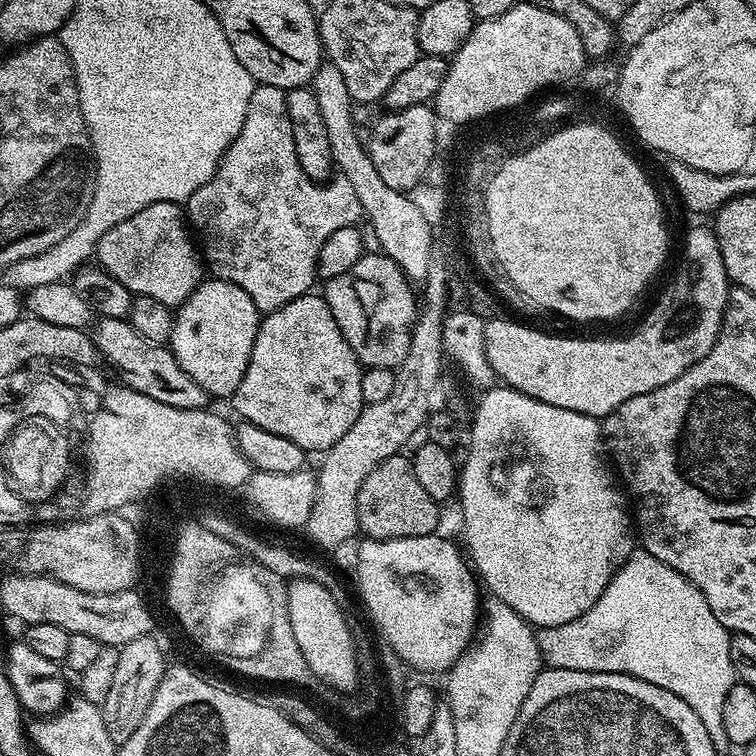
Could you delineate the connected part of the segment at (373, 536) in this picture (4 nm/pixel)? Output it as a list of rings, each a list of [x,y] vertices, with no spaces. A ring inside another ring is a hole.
[[[397,454],[383,460],[376,469],[362,482],[362,490],[358,490],[358,522],[360,532],[370,540],[393,540],[394,538],[418,538],[430,536],[437,531],[440,524],[441,505],[418,482],[418,474],[414,474],[414,466],[407,455]]]

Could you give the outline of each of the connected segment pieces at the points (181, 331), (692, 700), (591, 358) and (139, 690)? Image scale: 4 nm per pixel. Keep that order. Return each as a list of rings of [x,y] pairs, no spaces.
[[[205,279],[174,312],[170,347],[174,358],[178,358],[178,366],[182,366],[182,370],[186,370],[186,374],[190,374],[190,378],[194,378],[194,382],[198,382],[198,386],[202,386],[209,397],[235,397],[246,374],[246,366],[250,366],[250,354],[254,350],[254,338],[260,329],[261,319],[262,313],[254,306],[246,290],[225,280]]]
[[[633,550],[606,586],[602,598],[598,598],[586,614],[562,626],[539,629],[536,641],[541,661],[547,667],[626,674],[662,686],[662,690],[670,690],[670,694],[678,694],[678,698],[682,698],[682,702],[702,718],[702,726],[706,726],[706,734],[710,734],[716,753],[729,751],[726,729],[722,727],[722,705],[726,703],[726,694],[730,694],[730,686],[737,683],[734,662],[730,662],[732,636],[722,622],[714,618],[714,610],[710,610],[704,595],[687,578],[678,574],[678,570],[666,566],[666,562],[658,562],[654,554]]]
[[[711,227],[689,230],[684,240],[684,260],[688,265],[672,296],[672,305],[641,332],[621,340],[575,340],[572,336],[547,336],[516,320],[494,319],[484,325],[490,366],[507,387],[538,402],[597,418],[618,410],[622,402],[674,382],[710,354],[710,346],[720,333],[730,287]]]
[[[149,634],[135,638],[120,648],[118,666],[114,668],[114,679],[110,682],[110,691],[106,694],[106,702],[102,705],[106,730],[110,730],[110,738],[117,745],[126,742],[134,730],[138,730],[138,722],[146,714],[150,702],[154,698],[154,690],[158,690],[158,682],[162,682],[166,661],[155,635]]]

